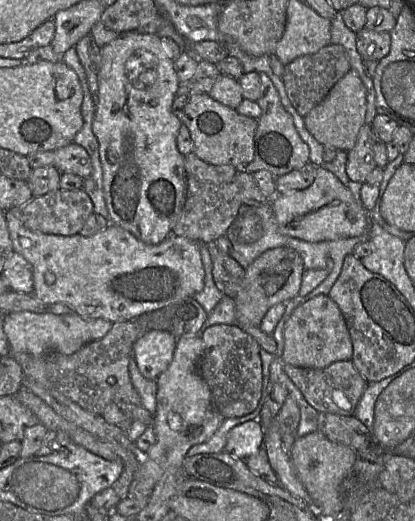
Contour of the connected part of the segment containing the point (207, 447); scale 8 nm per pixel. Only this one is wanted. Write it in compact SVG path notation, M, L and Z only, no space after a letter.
M264 385L262 388L262 396L256 409L252 413L238 418L225 419L224 422L216 430L216 432L206 442L192 446L188 450L186 457L193 457L198 454L225 452L224 449L227 441L227 434L229 431L247 421L258 420L262 405L267 398L268 390L267 386Z

